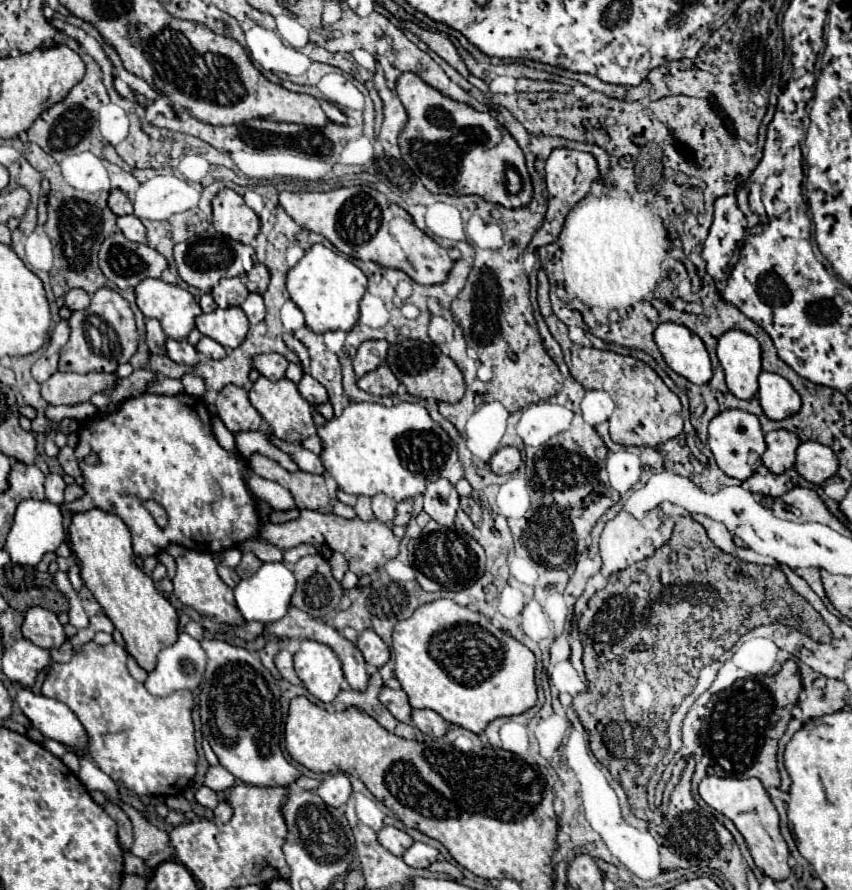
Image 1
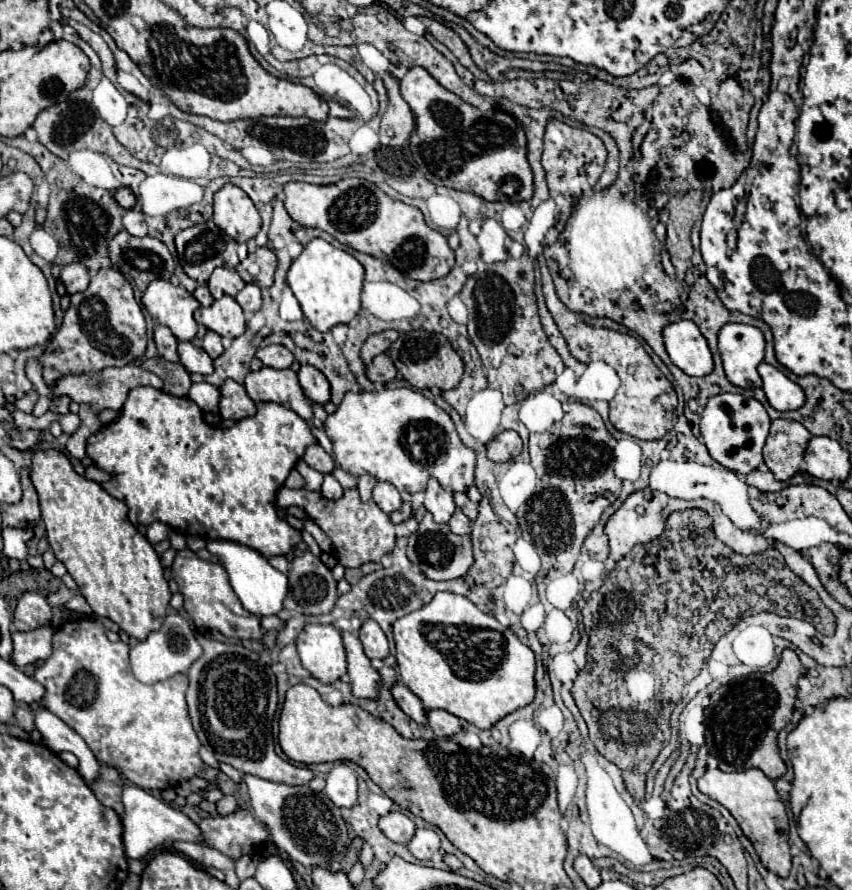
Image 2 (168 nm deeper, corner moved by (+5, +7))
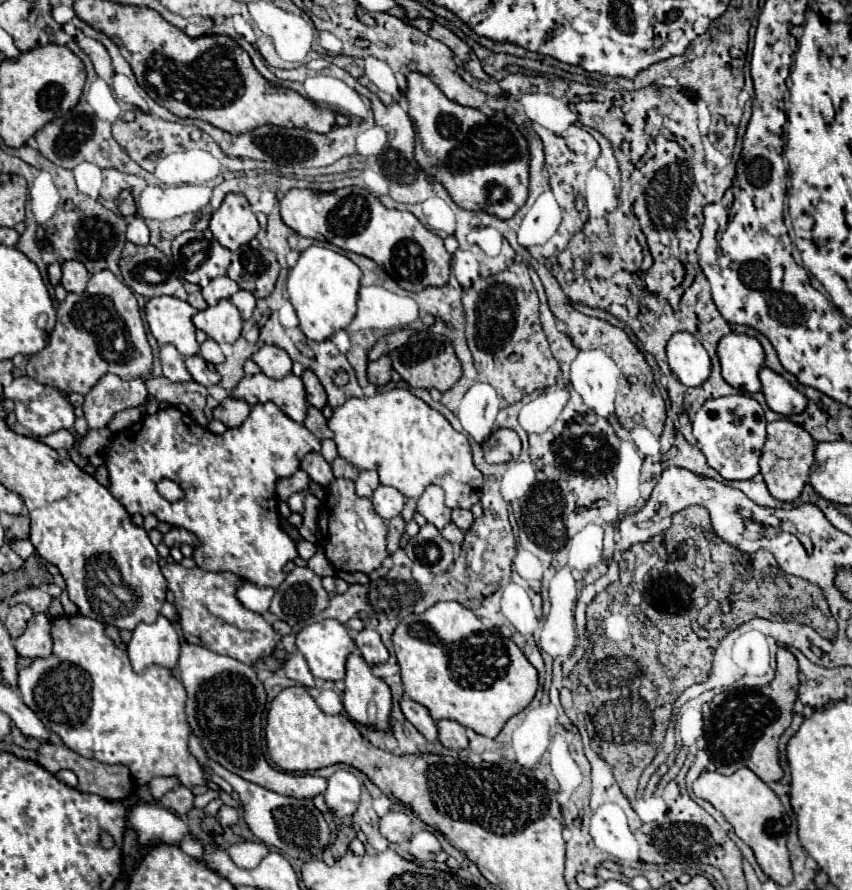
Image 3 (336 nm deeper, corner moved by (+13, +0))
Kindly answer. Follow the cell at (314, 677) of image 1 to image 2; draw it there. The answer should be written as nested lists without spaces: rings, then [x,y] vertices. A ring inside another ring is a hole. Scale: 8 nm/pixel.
[[[307,624],[297,638],[297,654],[321,684],[333,684],[347,672],[341,632],[331,624]]]

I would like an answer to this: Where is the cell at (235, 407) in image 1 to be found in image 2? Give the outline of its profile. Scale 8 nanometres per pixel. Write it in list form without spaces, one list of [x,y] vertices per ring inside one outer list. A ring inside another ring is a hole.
[[[225,380],[225,384],[221,386],[221,400],[219,400],[219,414],[225,420],[243,420],[253,416],[255,404],[253,400],[247,396],[245,388],[235,382],[235,380]]]

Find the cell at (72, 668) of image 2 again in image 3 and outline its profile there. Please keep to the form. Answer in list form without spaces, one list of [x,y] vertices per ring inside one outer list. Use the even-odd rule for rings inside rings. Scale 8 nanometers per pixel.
[[[63,615],[51,621],[53,625],[53,653],[47,659],[33,659],[29,667],[19,671],[19,691],[25,705],[75,753],[97,759],[101,763],[121,763],[131,769],[139,785],[153,777],[177,775],[181,785],[205,785],[203,771],[189,751],[189,723],[185,715],[185,687],[165,667],[147,667],[135,673],[127,651],[119,649],[105,633],[105,623],[85,615]]]

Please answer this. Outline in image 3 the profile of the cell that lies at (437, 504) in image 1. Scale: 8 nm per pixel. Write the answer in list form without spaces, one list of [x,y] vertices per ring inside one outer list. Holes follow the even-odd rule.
[[[429,485],[417,499],[417,511],[437,529],[443,529],[447,523],[451,523],[451,509],[443,503],[443,491],[437,485]]]

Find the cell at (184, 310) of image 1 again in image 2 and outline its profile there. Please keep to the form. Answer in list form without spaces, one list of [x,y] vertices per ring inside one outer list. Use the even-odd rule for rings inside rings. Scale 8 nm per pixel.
[[[151,280],[147,284],[147,290],[141,296],[141,302],[145,310],[163,326],[171,328],[171,332],[179,340],[193,340],[197,334],[197,322],[193,320],[193,312],[199,308],[199,302],[193,294],[189,294],[183,286],[175,286],[169,280]]]

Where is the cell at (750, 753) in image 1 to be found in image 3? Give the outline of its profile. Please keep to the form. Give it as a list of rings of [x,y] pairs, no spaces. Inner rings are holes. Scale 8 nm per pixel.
[[[779,647],[777,675],[769,685],[749,687],[749,689],[731,689],[731,691],[719,693],[711,701],[709,711],[705,715],[703,729],[707,739],[707,753],[719,773],[731,775],[741,767],[749,767],[765,783],[779,781],[783,777],[777,743],[783,731],[791,725],[797,689],[799,689],[797,659],[787,647]]]

